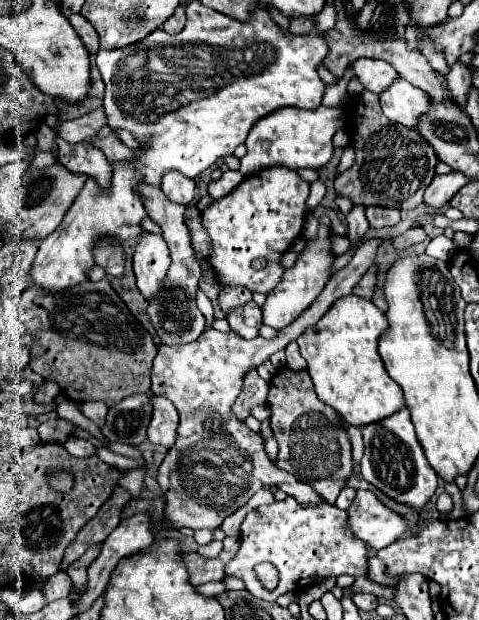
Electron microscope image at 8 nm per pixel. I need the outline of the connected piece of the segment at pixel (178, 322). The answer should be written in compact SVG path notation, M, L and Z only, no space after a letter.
M145 185L145 187L139 187L139 193L145 197L147 215L155 223L159 223L159 227L163 229L163 239L167 241L171 259L173 259L171 267L167 271L167 279L163 281L163 291L149 303L151 323L153 323L157 335L161 337L161 343L165 343L165 345L195 341L205 329L205 317L197 309L197 303L195 303L195 291L197 291L197 281L201 277L201 267L197 263L193 247L191 247L189 229L183 225L185 207L177 205L177 203L169 203L159 187Z

